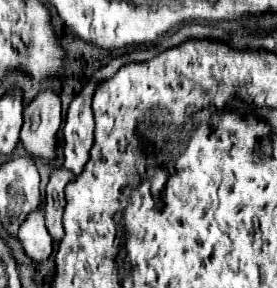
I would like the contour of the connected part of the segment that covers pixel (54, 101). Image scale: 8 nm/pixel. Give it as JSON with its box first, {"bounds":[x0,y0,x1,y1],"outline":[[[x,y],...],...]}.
{"bounds":[20,89,60,159],"outline":[[[54,89],[40,91],[24,107],[24,127],[20,131],[20,141],[30,155],[40,155],[44,159],[54,157],[56,131],[60,129],[60,95]]]}

